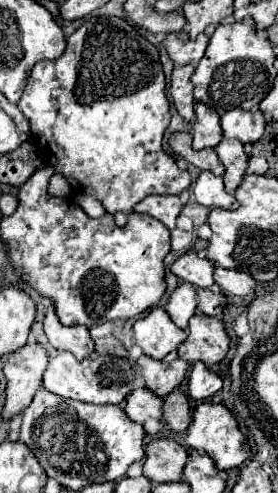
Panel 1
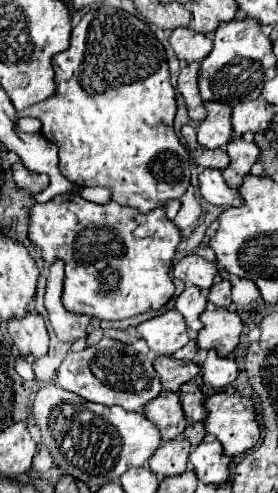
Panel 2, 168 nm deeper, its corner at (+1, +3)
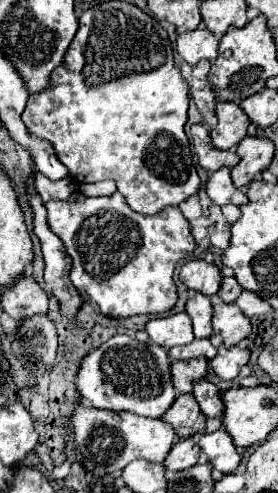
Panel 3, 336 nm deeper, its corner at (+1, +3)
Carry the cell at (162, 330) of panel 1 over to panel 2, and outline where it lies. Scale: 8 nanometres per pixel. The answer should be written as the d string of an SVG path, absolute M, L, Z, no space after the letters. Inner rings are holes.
M168 310L152 320L142 322L136 328L136 332L148 342L150 350L164 356L174 354L178 348L182 348L190 340L186 322L176 310Z

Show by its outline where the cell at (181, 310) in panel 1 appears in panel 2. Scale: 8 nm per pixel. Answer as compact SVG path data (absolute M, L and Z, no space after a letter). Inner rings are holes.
M186 286L186 290L176 300L176 310L184 316L192 338L202 328L200 314L204 312L204 308L206 308L206 296L202 296L202 290L196 286Z

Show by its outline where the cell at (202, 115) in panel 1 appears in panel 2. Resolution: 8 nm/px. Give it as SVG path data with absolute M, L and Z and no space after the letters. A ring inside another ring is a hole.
M206 102L206 120L198 124L198 142L204 148L222 148L232 140L232 108L218 102Z

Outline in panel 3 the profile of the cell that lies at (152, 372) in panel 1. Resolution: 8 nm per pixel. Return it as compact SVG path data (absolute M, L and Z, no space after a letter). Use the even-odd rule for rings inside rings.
M190 358L190 360L178 360L170 364L172 372L172 384L178 394L192 392L192 384L206 376L208 360L206 358Z

